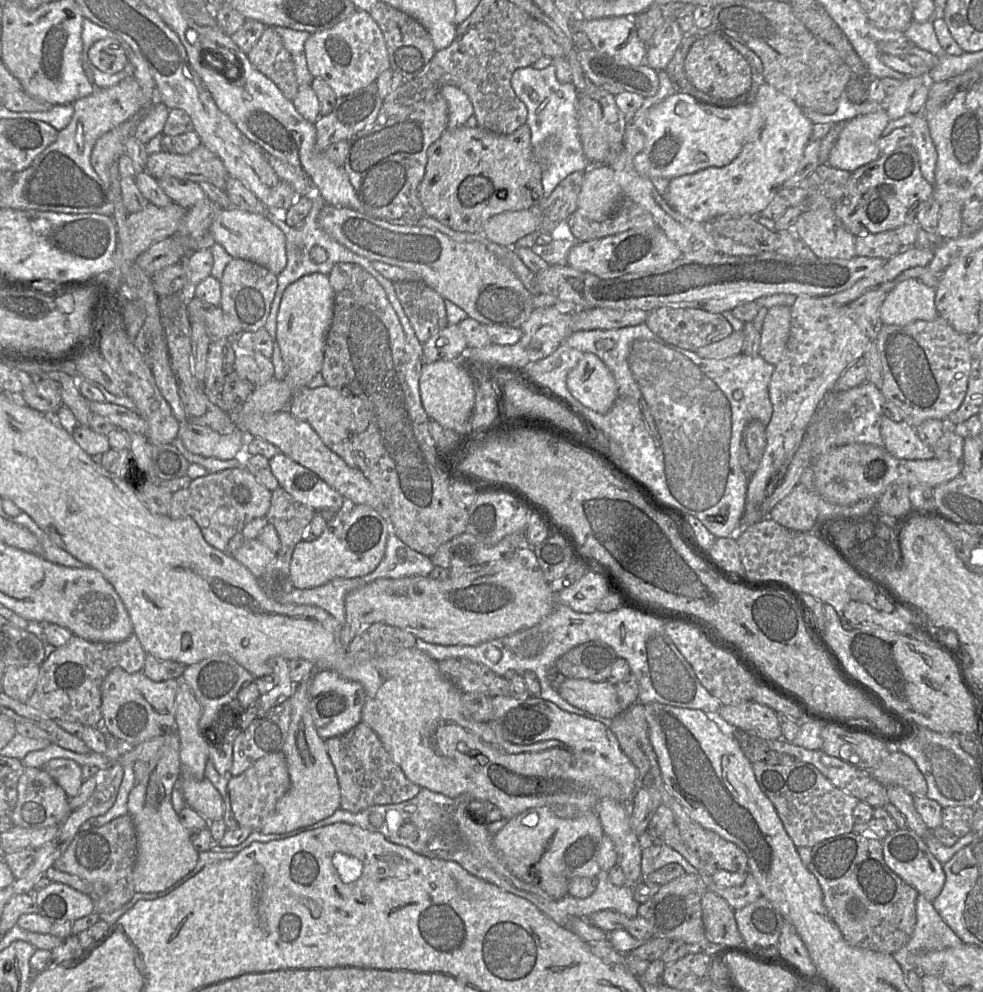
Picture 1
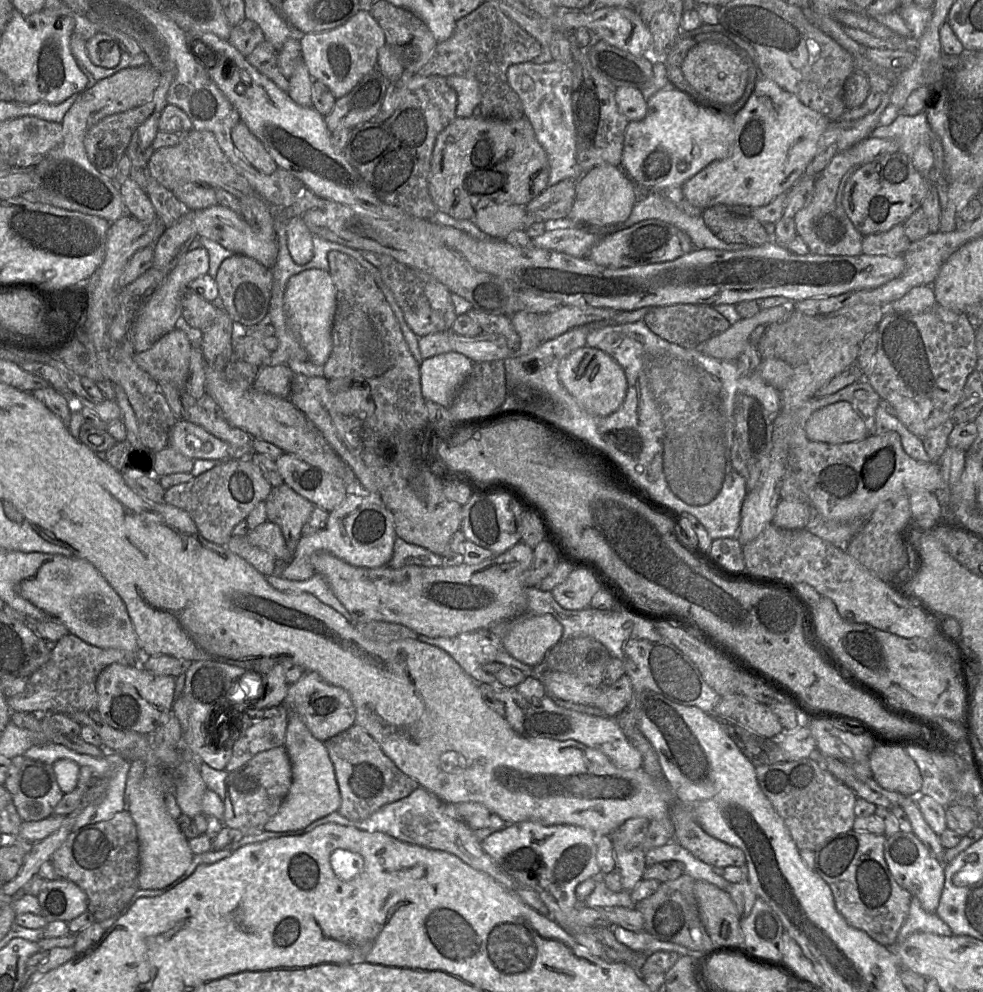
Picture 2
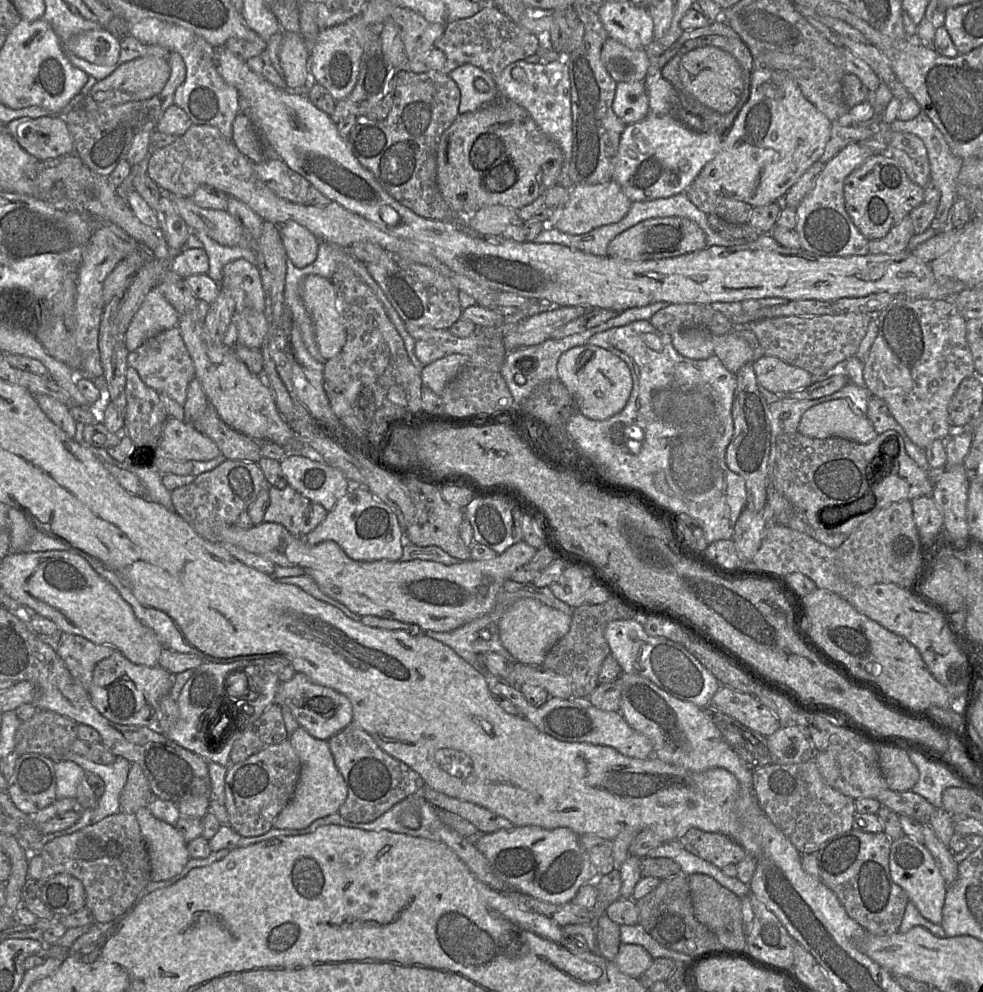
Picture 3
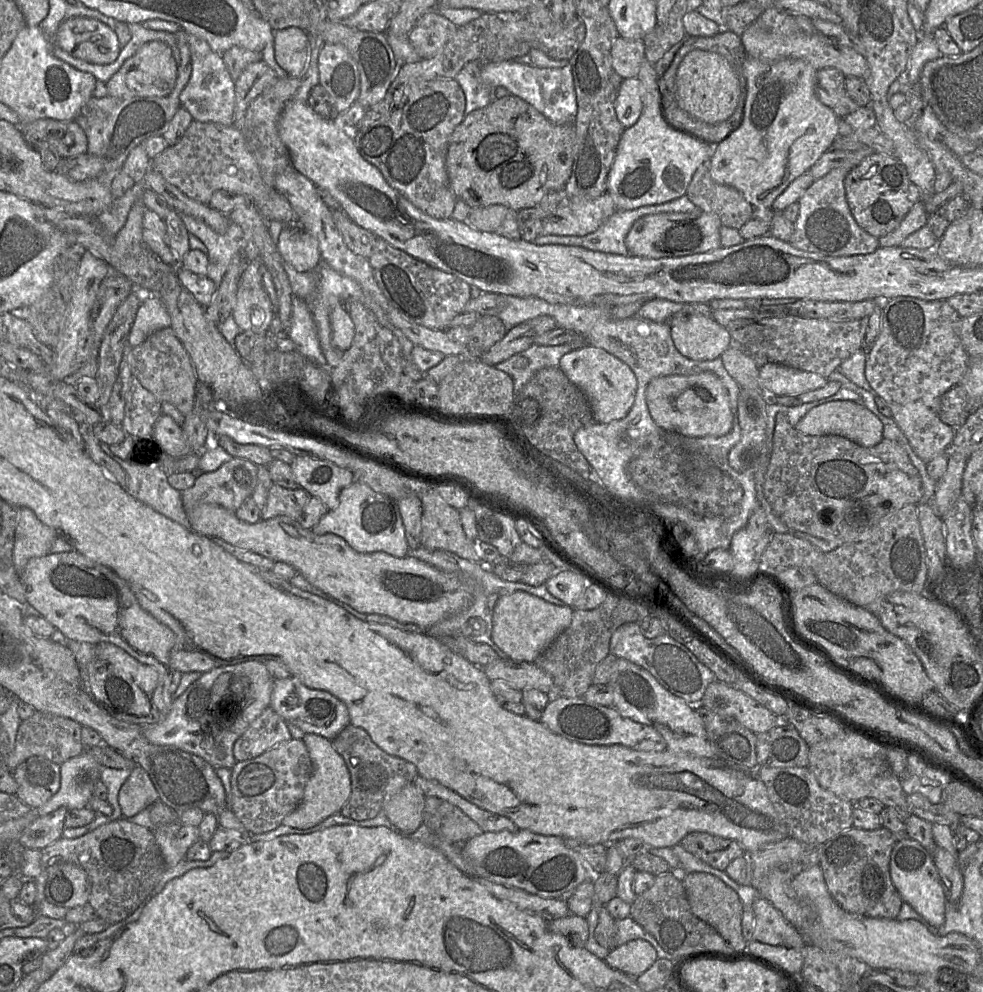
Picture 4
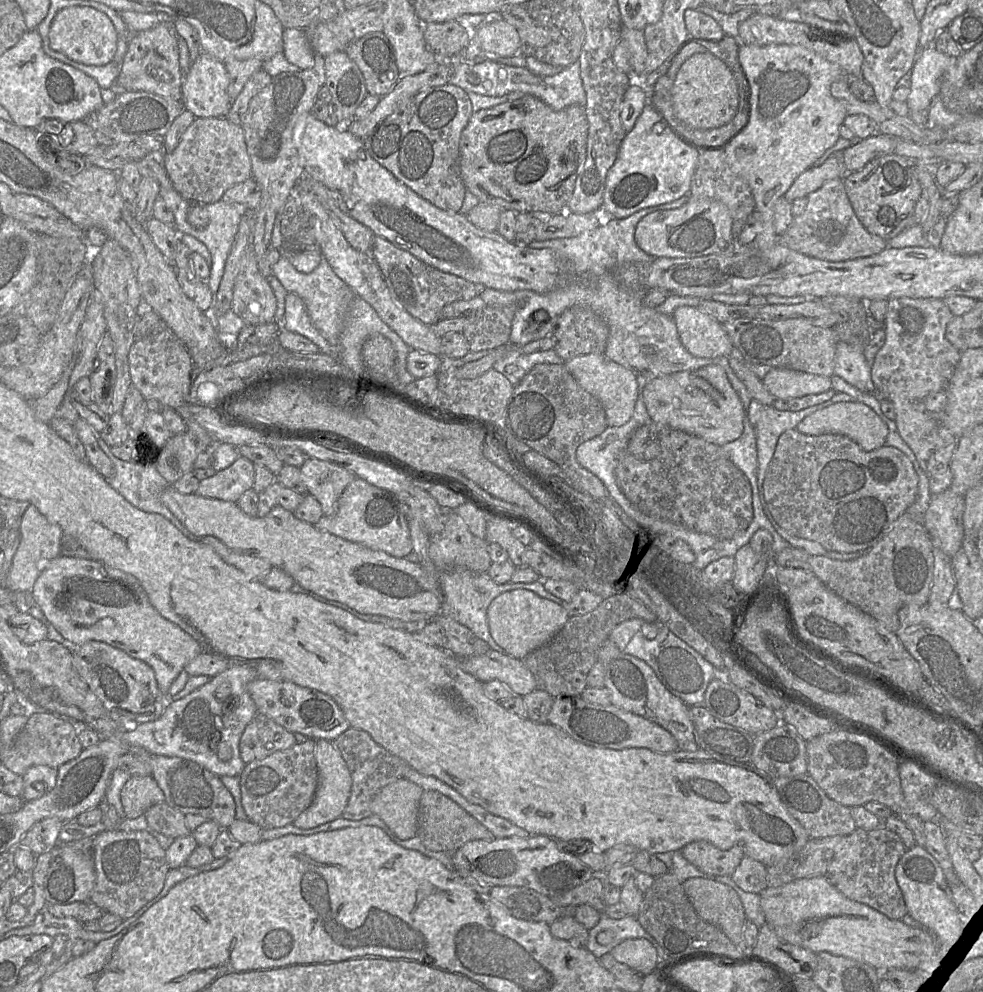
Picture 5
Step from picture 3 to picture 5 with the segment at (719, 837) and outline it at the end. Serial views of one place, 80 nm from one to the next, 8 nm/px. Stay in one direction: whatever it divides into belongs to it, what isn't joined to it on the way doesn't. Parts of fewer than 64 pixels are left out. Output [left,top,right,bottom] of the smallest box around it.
[681,840,745,877]

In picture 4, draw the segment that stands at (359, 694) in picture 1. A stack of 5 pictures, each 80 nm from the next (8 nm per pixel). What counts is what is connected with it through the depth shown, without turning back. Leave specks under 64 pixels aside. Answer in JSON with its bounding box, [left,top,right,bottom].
[270,677,350,741]

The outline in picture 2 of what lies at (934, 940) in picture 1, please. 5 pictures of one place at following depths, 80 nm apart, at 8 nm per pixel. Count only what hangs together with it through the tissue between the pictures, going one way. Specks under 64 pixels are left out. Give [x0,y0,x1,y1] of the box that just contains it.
[898,897,952,942]

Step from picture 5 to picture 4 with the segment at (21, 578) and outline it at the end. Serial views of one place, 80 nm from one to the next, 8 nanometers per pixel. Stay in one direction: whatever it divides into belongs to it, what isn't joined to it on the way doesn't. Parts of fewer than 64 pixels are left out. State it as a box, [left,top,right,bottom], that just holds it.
[13,508,57,574]

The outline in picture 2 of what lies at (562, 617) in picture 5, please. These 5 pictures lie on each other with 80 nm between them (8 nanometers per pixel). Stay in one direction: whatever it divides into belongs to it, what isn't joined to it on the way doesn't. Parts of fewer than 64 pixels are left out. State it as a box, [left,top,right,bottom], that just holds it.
[503,614,562,666]

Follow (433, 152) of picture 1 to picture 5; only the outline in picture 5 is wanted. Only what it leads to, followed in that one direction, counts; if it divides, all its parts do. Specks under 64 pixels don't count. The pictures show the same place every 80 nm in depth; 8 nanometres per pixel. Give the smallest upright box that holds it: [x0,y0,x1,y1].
[459,94,588,215]

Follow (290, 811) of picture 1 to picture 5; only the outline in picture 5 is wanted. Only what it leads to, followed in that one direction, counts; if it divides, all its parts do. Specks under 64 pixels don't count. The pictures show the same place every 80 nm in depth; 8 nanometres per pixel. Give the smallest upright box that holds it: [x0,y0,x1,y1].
[293,739,352,829]

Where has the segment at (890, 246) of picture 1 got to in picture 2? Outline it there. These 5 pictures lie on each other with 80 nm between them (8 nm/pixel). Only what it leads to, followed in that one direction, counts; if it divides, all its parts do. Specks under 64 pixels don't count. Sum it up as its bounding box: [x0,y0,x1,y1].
[862,224,910,256]

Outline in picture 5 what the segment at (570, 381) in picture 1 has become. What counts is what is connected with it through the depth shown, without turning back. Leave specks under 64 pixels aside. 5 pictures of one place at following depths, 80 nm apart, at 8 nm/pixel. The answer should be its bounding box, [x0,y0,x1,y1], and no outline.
[563,352,637,426]

